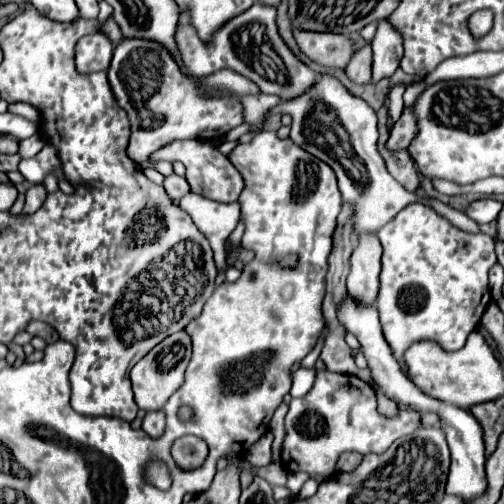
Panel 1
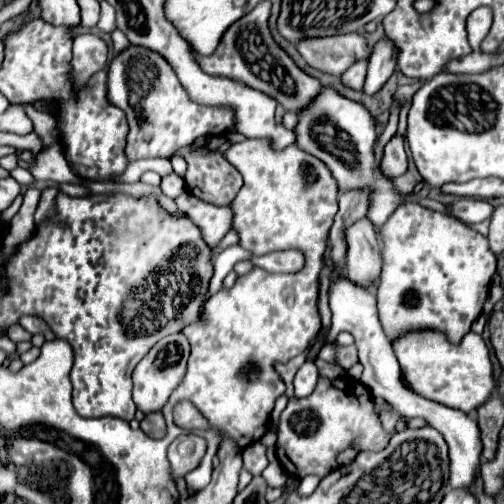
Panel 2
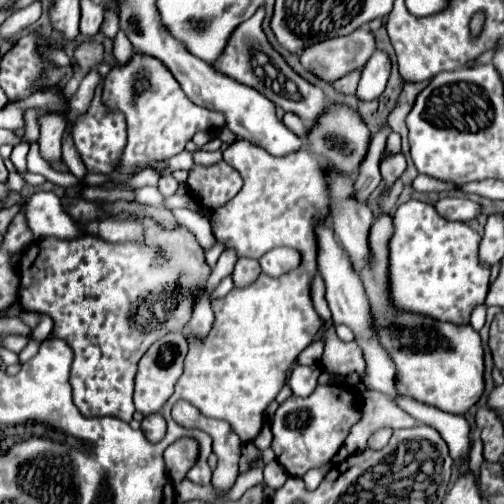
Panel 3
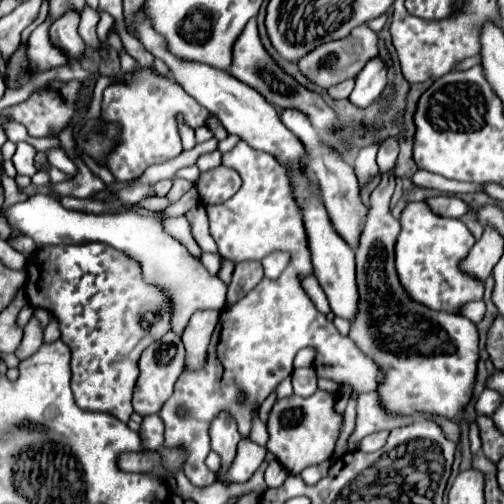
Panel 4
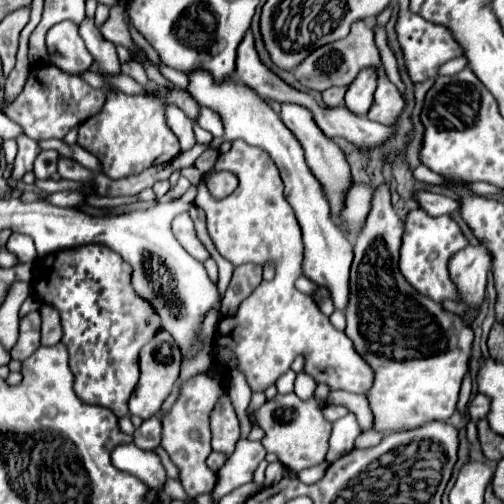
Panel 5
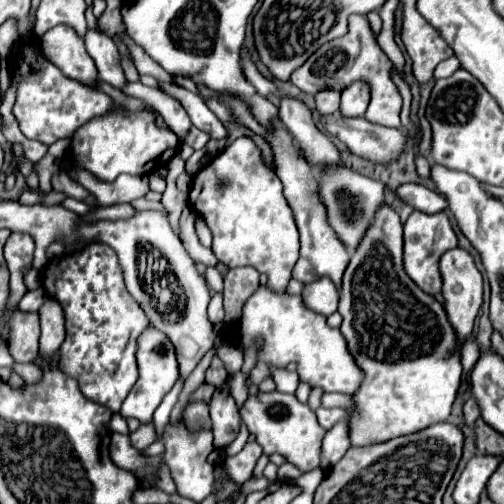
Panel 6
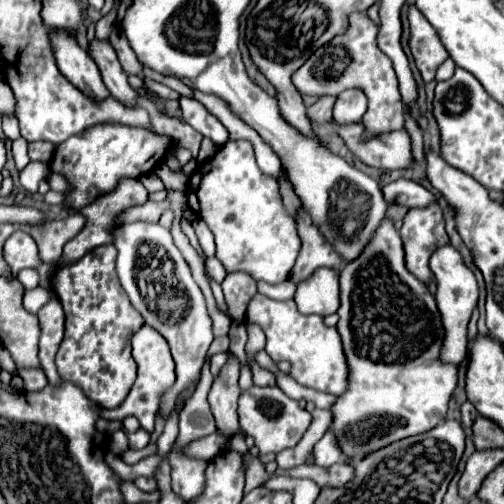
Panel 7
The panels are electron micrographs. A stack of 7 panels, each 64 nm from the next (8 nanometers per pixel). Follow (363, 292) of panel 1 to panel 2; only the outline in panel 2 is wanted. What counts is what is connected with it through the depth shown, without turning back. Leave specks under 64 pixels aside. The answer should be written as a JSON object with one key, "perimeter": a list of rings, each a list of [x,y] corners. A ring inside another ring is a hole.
{"perimeter":[[[362,218],[346,230],[346,240],[348,280],[352,280],[354,284],[364,284],[364,288],[376,292],[382,268],[382,246],[376,228]]]}

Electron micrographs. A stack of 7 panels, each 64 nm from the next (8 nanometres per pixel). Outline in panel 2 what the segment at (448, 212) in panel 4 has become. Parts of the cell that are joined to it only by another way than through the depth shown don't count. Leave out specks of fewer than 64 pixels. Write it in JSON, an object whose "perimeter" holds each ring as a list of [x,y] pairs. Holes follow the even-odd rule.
{"perimeter":[[[462,198],[458,202],[454,202],[450,206],[452,216],[456,216],[458,220],[462,220],[464,224],[476,224],[476,222],[484,222],[490,220],[494,206],[486,200],[476,200],[476,198]]]}

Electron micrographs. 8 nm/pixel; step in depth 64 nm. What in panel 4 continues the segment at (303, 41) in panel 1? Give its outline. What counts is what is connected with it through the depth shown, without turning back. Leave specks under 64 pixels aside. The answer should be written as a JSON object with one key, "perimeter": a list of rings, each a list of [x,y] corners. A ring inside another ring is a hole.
{"perimeter":[[[362,24],[352,30],[352,36],[336,40],[336,42],[326,42],[308,52],[308,56],[302,56],[298,60],[298,66],[304,76],[308,76],[312,82],[316,82],[322,88],[330,88],[348,76],[356,76],[368,60],[372,60],[378,54],[378,36],[368,28],[368,24]]]}

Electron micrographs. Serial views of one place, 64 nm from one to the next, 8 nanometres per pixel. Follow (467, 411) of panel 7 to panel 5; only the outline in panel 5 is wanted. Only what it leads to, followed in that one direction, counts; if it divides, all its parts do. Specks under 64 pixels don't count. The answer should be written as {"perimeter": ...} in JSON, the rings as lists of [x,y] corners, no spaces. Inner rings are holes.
{"perimeter":[[[476,394],[474,400],[470,402],[470,418],[472,418],[472,420],[486,418],[488,410],[490,410],[490,400],[488,400],[488,396],[484,396],[484,394]]]}

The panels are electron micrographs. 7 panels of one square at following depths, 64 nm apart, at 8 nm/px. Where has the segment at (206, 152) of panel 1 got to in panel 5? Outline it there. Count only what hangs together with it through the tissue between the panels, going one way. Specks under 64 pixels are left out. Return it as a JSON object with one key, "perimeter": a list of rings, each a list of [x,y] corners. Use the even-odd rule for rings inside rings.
{"perimeter":[[[212,172],[208,178],[206,178],[206,188],[208,192],[214,196],[214,198],[226,198],[230,196],[236,188],[238,188],[238,178],[232,174],[232,172]]]}

